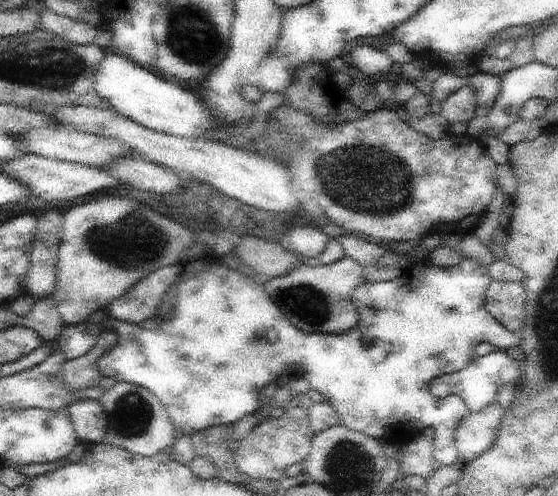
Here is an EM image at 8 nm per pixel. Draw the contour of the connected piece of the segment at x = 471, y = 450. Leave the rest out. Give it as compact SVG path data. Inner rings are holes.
M498 402L465 416L455 430L457 460L474 460L485 453L497 439L505 410Z

